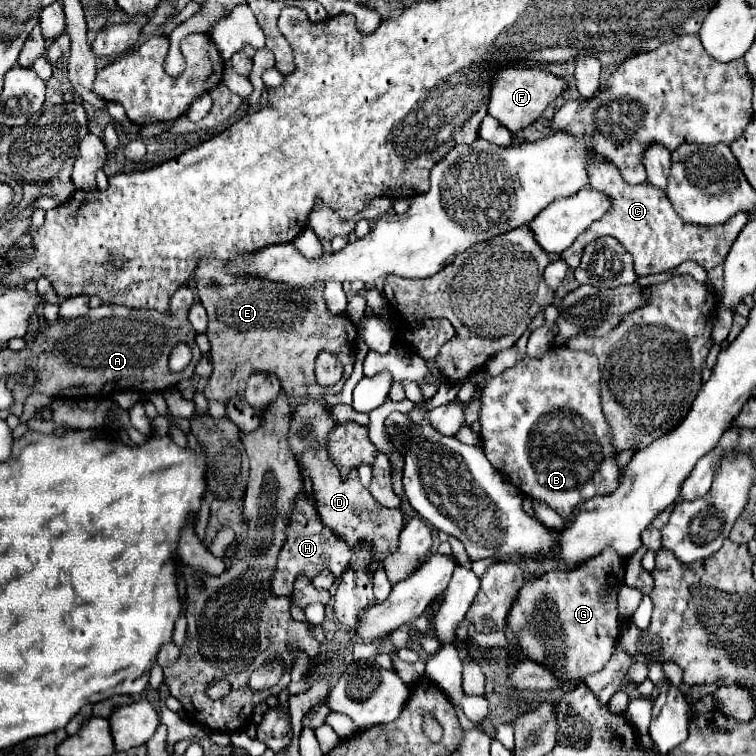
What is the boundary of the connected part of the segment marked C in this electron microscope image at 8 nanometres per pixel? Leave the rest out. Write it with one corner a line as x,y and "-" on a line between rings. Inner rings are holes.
595,159
589,163
587,171
589,171
589,187
595,191
603,191
605,195
611,197
611,211
607,211
601,219
597,219
587,231
583,231
575,239
571,247
567,247
567,251
561,253
561,259
565,259
571,269
579,265
583,247
587,243
609,235
609,237
615,237
633,257
635,271
639,277
671,271
685,261
695,261
705,271
709,271
715,265
725,261
733,241
737,239
739,231
749,221
747,213
737,213
731,219
727,219
727,223
721,223
721,225
713,225
713,227
691,225
679,219
679,215
675,215
671,201
661,189
653,187
651,183
643,183
643,185
625,183
613,163

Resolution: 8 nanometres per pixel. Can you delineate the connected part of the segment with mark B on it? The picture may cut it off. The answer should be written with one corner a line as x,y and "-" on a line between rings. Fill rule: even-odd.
555,347
543,359
525,355
517,365
505,369
501,375
491,377
481,389
481,435
483,451
489,463
505,475
525,495
547,503
563,519
573,515
579,503
597,495
611,495
623,477
623,467
617,465
611,427
601,411
601,375
595,355

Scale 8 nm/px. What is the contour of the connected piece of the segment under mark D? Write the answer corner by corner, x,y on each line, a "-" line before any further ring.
305,401
295,407
291,431
289,431
289,445
291,451
305,475
305,479
313,485
315,505
321,515
321,521
341,539
345,539
351,547
355,547
361,539
371,541
375,545
375,561
381,563
387,555
395,553
397,539
403,529
403,513
401,509
387,509
365,489
357,477
357,471
353,469
349,473
349,479
343,481
339,477
339,469
333,465
327,453
327,435
333,429
335,421
331,419
329,411
319,401

